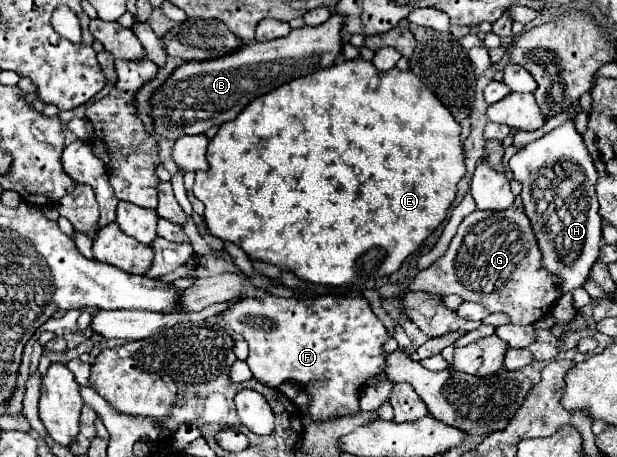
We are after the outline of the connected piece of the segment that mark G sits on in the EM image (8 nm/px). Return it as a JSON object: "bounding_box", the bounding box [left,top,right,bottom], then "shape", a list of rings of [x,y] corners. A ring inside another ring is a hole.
{"bounding_box":[408,205,562,325],"shape":[[[516,205],[510,207],[510,209],[504,209],[504,211],[474,211],[474,213],[470,213],[468,217],[464,217],[464,221],[460,223],[460,227],[458,227],[458,231],[456,231],[456,235],[454,235],[454,239],[452,239],[448,251],[446,251],[438,261],[434,261],[428,269],[420,271],[420,273],[410,281],[408,291],[424,291],[424,293],[430,293],[430,295],[442,295],[442,297],[454,293],[454,295],[462,297],[464,301],[474,301],[474,303],[484,305],[490,313],[506,313],[506,315],[512,319],[512,323],[516,323],[516,325],[532,325],[532,323],[536,323],[538,319],[542,319],[544,315],[548,315],[548,313],[552,311],[554,303],[556,303],[556,301],[560,299],[560,295],[562,295],[556,277],[552,277],[552,275],[542,267],[542,263],[540,263],[540,251],[538,251],[538,245],[536,245],[532,227],[528,229],[528,217],[522,213],[522,207],[516,207]]]}

